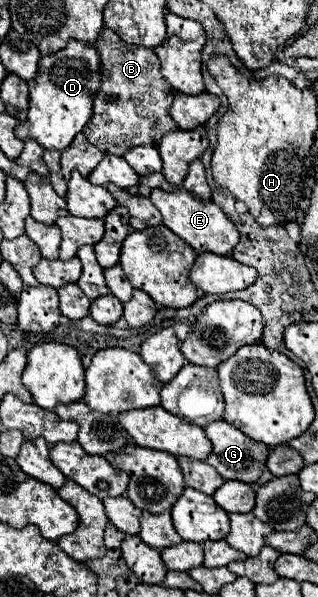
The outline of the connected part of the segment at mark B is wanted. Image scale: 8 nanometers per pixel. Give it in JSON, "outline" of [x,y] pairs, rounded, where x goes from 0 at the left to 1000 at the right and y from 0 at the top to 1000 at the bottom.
{"outline":[[[343,47],[318,50],[299,77],[318,90],[324,137],[292,171],[292,194],[280,208],[267,208],[261,224],[318,255],[362,261],[387,261],[399,251],[443,241],[500,245],[506,231],[550,218],[557,208],[531,194],[550,151],[513,131],[494,90],[475,80],[406,77],[399,70],[381,70],[381,64]]]}

